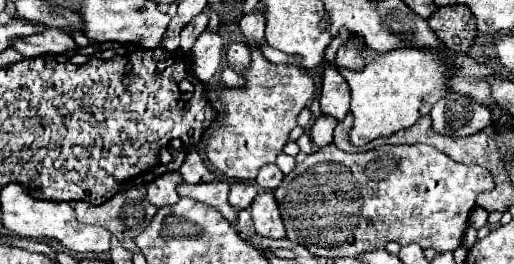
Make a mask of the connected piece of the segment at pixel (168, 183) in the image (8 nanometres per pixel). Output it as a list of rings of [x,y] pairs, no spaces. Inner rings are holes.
[[[166,172],[158,178],[154,178],[152,182],[146,184],[146,200],[150,200],[150,204],[162,208],[162,206],[170,206],[178,202],[178,194],[176,194],[176,186],[182,182],[180,172]]]

